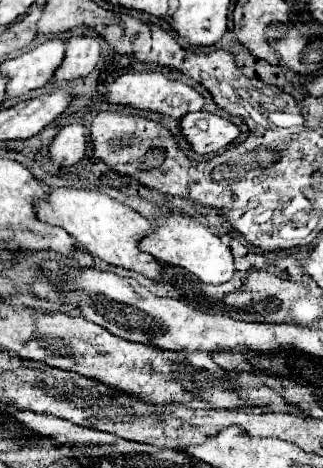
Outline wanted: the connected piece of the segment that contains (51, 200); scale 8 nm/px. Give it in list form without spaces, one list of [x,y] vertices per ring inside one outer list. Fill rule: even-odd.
[[[58,187],[50,191],[48,201],[36,203],[36,213],[44,223],[68,231],[80,243],[80,247],[100,257],[102,261],[116,267],[132,269],[156,283],[162,281],[162,265],[152,255],[138,251],[138,243],[154,231],[150,221],[138,215],[136,211],[132,211],[130,207],[122,205],[120,201],[108,197],[106,193]]]

